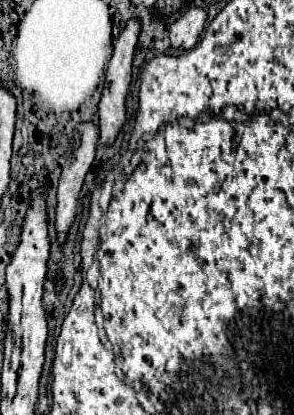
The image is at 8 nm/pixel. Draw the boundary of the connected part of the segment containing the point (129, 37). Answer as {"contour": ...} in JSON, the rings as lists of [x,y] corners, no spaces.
{"contour":[[[131,19],[127,23],[127,27],[123,29],[123,33],[119,35],[119,39],[115,43],[113,57],[109,61],[109,67],[107,67],[105,85],[103,85],[101,99],[99,99],[99,143],[103,143],[103,145],[111,145],[117,139],[117,135],[121,131],[121,125],[125,121],[125,101],[127,101],[127,93],[129,93],[129,85],[131,85],[133,51],[135,51],[135,45],[137,45],[139,31],[141,31],[141,23],[137,19]]]}

